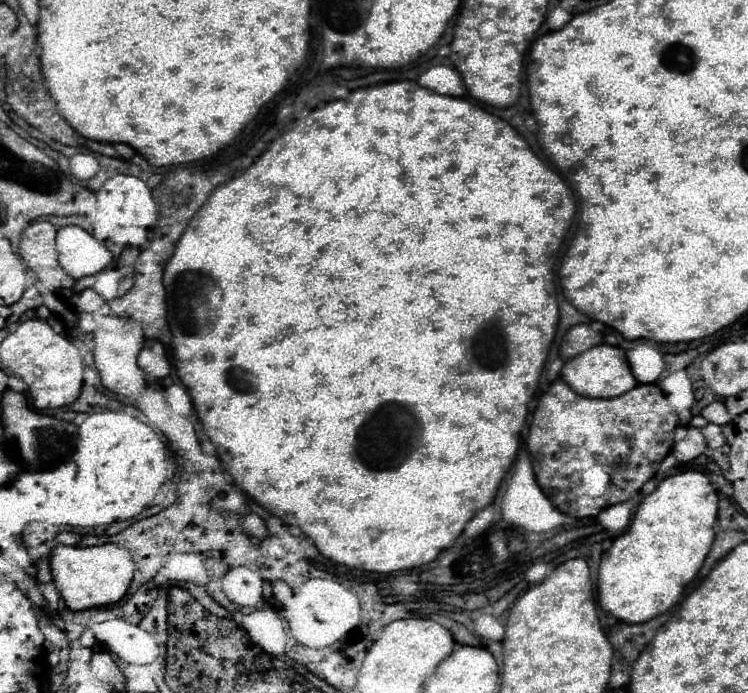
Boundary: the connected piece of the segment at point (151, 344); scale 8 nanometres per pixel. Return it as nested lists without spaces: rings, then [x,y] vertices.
[[[154,339],[144,341],[144,347],[138,355],[138,367],[152,379],[162,379],[168,375],[170,367],[166,363],[164,349],[158,341],[154,341]]]

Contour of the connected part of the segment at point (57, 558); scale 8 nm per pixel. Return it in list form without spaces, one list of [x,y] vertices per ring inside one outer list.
[[[104,543],[94,547],[54,545],[48,555],[48,565],[52,571],[52,583],[70,611],[96,609],[118,603],[126,595],[136,569],[128,549],[116,543]]]

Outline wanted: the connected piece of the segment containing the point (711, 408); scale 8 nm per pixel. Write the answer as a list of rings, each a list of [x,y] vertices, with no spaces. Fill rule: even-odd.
[[[714,401],[714,403],[710,403],[708,407],[704,407],[704,409],[702,409],[702,415],[704,415],[710,423],[716,423],[716,425],[726,425],[726,423],[732,419],[732,415],[726,411],[724,403],[720,403],[720,401]]]

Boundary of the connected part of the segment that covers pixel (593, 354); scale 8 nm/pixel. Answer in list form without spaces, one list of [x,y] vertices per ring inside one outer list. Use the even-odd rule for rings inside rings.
[[[600,343],[594,345],[592,349],[572,357],[564,369],[562,369],[562,379],[580,395],[586,397],[616,397],[622,395],[626,391],[630,391],[632,387],[636,387],[636,377],[632,377],[632,369],[628,365],[628,357],[626,351],[608,343]]]

